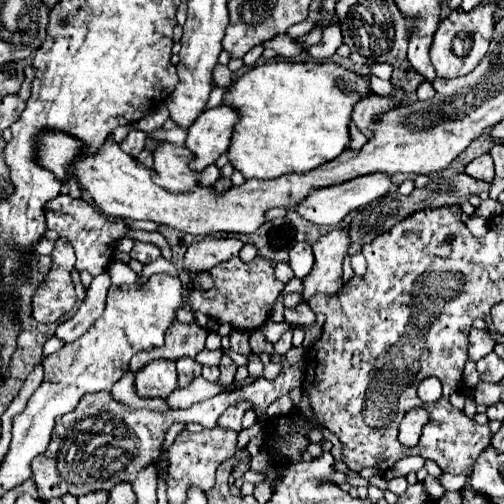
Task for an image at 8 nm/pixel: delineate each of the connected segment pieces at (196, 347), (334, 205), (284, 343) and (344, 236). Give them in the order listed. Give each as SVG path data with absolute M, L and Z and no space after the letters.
M174 322L166 330L166 342L160 348L138 352L130 360L130 372L138 372L142 366L146 366L152 360L164 358L164 360L178 360L182 356L196 356L204 350L204 340L208 336L208 330L204 330L198 324L180 324Z
M380 172L376 176L362 176L344 184L336 184L336 186L328 186L328 188L318 188L312 190L302 202L298 202L296 206L292 206L294 212L298 212L304 220L312 222L312 224L324 224L324 226L336 226L344 220L346 214L350 214L352 210L366 206L368 202L388 194L392 190L392 180L390 176L380 176Z
M286 330L286 332L282 334L282 338L274 344L274 354L284 356L290 348L292 348L292 330Z
M346 228L330 230L312 244L314 268L302 280L304 282L304 302L314 294L336 294L342 288L342 262L350 248L350 236Z

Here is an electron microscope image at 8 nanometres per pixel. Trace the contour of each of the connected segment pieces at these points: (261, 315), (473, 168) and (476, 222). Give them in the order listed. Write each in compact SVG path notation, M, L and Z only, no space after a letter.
M256 256L252 262L242 262L240 258L232 258L224 264L218 264L216 268L210 268L208 274L214 280L214 286L210 290L198 288L196 284L190 284L190 294L186 296L186 304L194 312L202 312L208 318L220 322L220 324L230 324L234 330L250 332L258 330L268 318L270 310L284 290L284 284L276 280L274 276L274 264L268 262L262 256Z
M482 154L480 158L474 158L466 170L464 170L468 176L476 178L476 180L492 180L494 178L494 162L492 162L492 156L490 154Z
M470 216L470 218L466 220L466 226L468 226L468 230L470 230L476 238L480 238L480 236L484 236L484 234L488 232L488 220L482 218L482 216Z

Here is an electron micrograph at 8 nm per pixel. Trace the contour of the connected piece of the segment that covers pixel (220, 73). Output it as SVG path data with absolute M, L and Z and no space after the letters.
M216 64L214 66L214 82L216 82L216 86L228 86L228 84L232 84L232 72L230 72L230 68L228 66L222 66L222 64Z

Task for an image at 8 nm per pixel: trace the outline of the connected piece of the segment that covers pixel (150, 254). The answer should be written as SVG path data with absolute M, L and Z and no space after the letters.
M134 242L130 256L142 264L148 264L160 256L160 248L154 244L146 244L146 242Z

